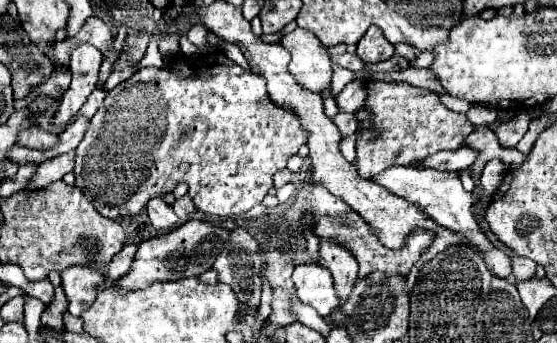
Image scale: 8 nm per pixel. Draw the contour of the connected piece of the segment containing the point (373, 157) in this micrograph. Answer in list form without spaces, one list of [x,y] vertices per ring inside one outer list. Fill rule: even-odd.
[[[375,78],[365,80],[367,86],[367,100],[363,110],[369,112],[369,124],[365,126],[363,122],[359,124],[357,132],[357,172],[361,178],[373,180],[377,174],[387,170],[389,166],[421,166],[423,160],[431,154],[437,154],[441,150],[457,150],[465,142],[465,138],[475,130],[475,126],[469,122],[465,114],[457,114],[449,110],[441,100],[439,94],[425,90],[425,88],[415,88],[407,82],[383,82]]]

